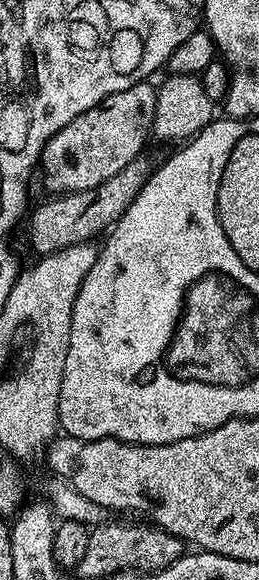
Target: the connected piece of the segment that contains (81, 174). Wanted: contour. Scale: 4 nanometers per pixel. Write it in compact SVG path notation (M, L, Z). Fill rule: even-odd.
M145 81L130 85L130 89L116 91L107 95L98 105L83 111L74 121L70 121L58 133L48 139L48 144L40 150L39 174L44 174L44 183L52 193L67 193L70 191L85 191L102 185L102 181L110 181L114 173L122 173L130 161L141 158L144 146L152 135L152 122L156 108L156 87Z

